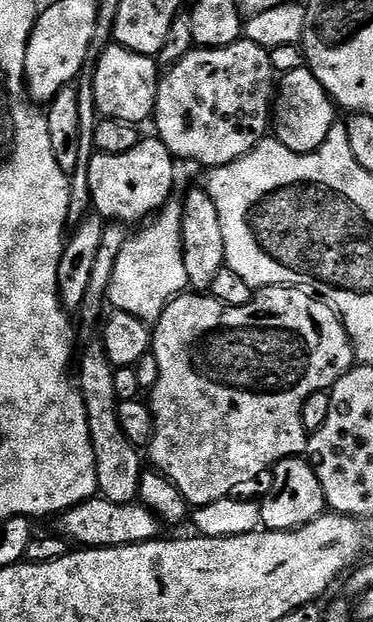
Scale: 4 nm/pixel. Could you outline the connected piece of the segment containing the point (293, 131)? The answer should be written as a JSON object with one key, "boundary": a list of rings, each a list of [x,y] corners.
{"boundary":[[[304,66],[285,73],[278,79],[272,109],[273,134],[276,141],[285,144],[290,151],[298,154],[312,154],[316,151],[337,124],[335,113],[337,108],[334,102],[310,67]]]}

